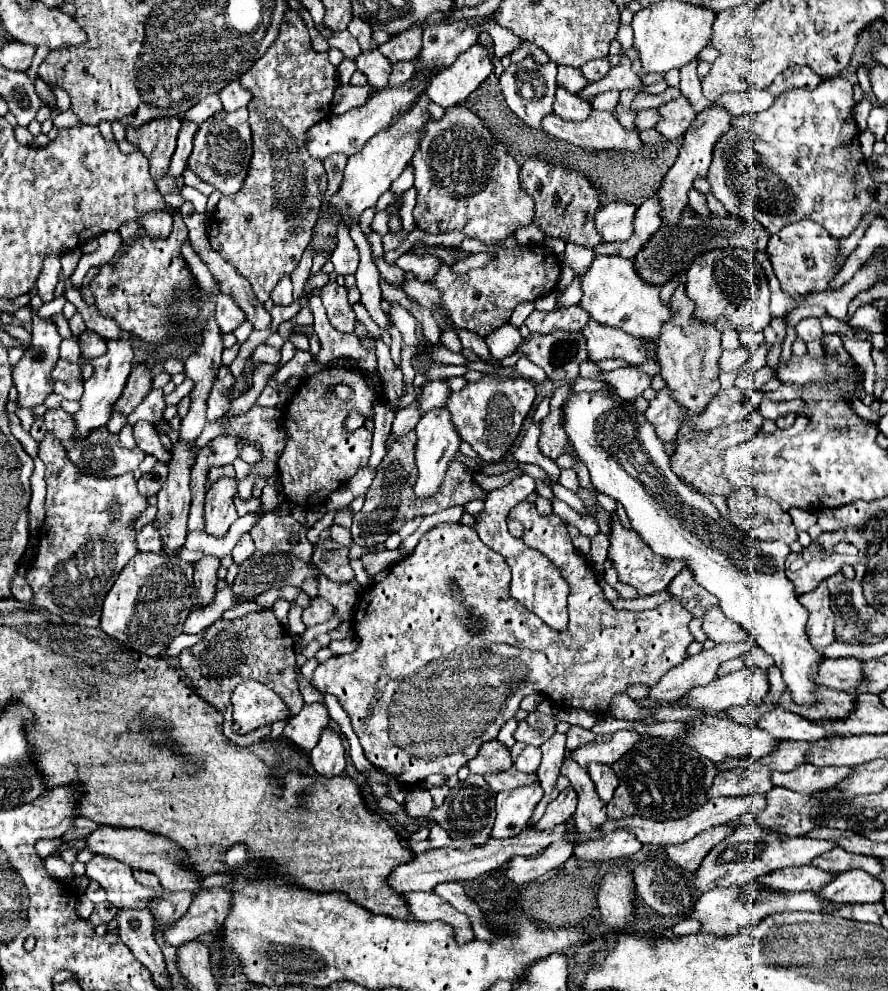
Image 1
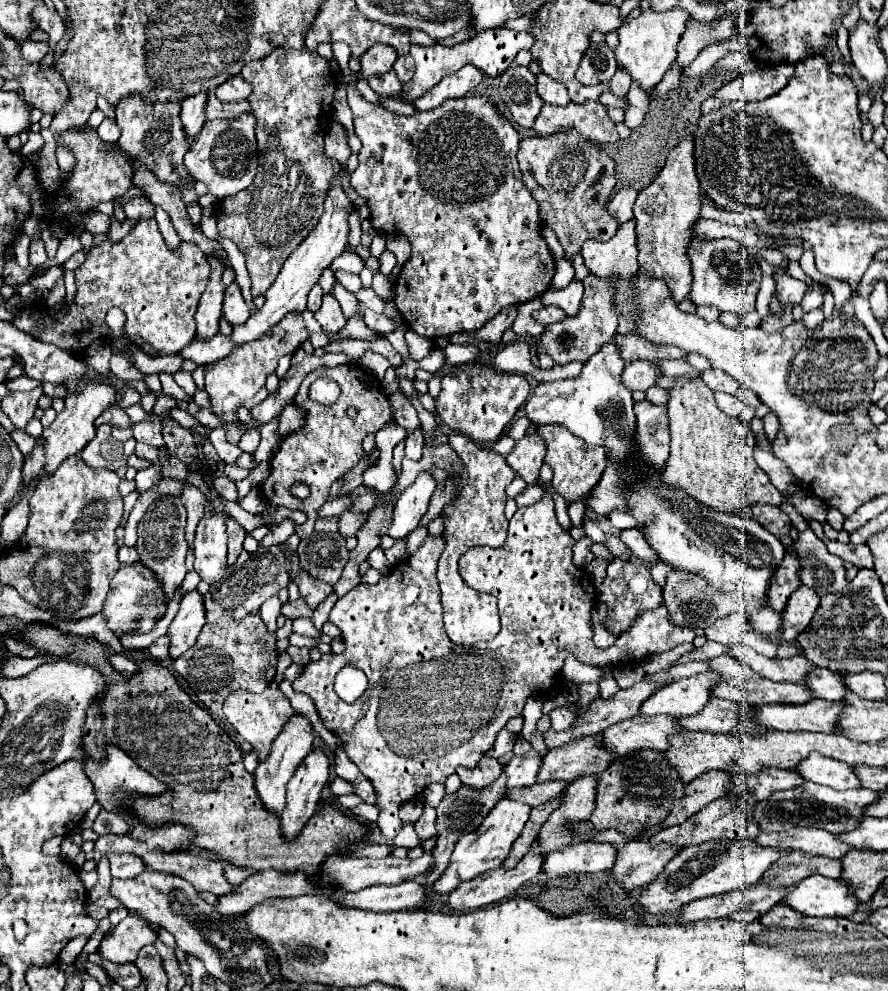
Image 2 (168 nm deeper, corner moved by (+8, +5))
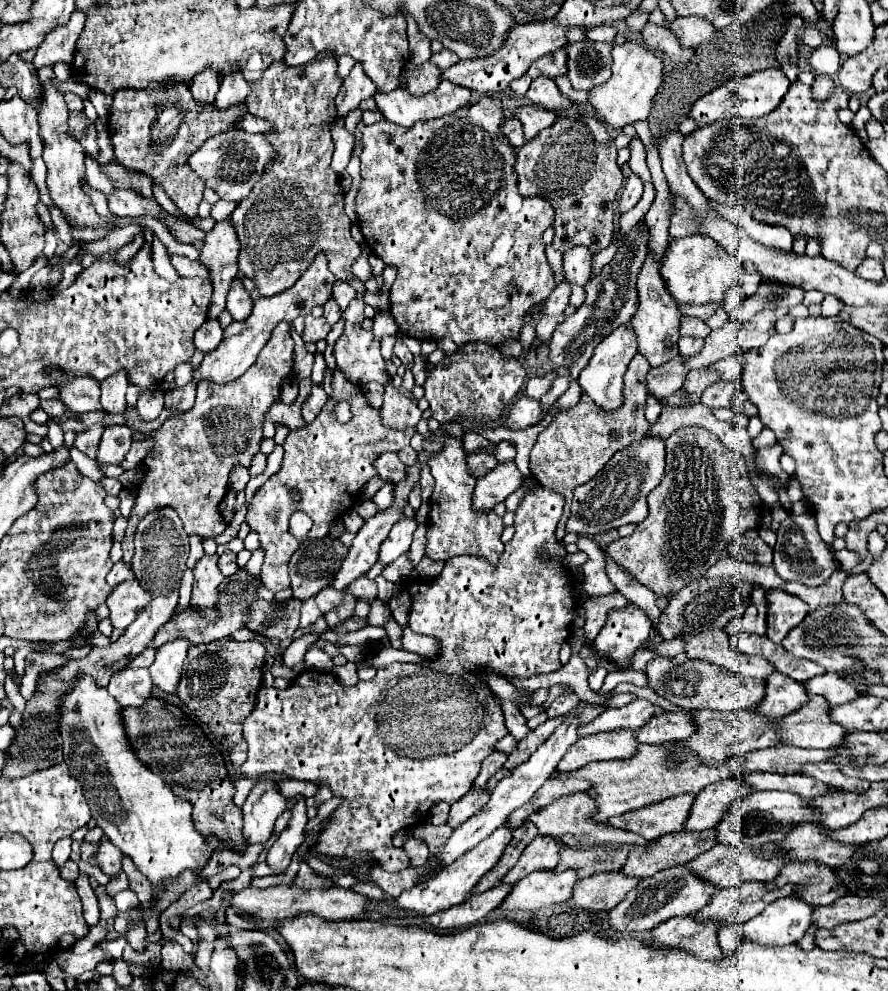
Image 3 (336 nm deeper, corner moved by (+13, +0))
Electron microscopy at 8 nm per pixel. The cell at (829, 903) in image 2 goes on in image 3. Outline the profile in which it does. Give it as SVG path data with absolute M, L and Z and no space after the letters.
M793 895L781 897L741 929L741 939L763 947L781 947L799 941L811 923L813 907Z

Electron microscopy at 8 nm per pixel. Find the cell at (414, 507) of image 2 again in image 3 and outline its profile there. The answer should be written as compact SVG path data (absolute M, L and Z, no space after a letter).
M401 519L389 533L389 537L383 541L381 549L379 549L379 563L381 565L389 565L393 563L399 555L409 551L411 539L413 539L413 531L417 529L417 519Z

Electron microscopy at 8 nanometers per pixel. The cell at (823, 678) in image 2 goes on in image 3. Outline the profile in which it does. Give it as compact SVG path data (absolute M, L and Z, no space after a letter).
M775 673L771 675L771 679L765 679L765 683L767 683L767 695L763 697L763 703L759 703L759 707L751 709L753 713L775 719L789 715L809 699L803 683L797 683L787 675Z

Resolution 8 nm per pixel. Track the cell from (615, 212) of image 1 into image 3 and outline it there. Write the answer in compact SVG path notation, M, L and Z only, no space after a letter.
M631 173L625 183L625 189L621 193L621 199L619 199L619 211L625 213L625 211L633 209L639 203L641 195L643 195L643 181L635 173Z

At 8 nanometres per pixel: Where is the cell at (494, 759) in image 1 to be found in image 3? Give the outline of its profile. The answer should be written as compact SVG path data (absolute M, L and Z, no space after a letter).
M483 789L483 791L469 791L463 799L459 799L459 801L451 807L447 825L451 825L451 829L459 827L459 825L465 823L471 815L475 815L481 807L485 807L487 801L489 801L489 793L487 793L485 789Z

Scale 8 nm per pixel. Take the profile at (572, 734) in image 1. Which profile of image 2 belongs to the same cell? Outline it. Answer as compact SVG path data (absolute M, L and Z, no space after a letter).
M556 708L550 712L550 720L552 720L552 730L562 732L562 730L570 730L570 726L576 724L574 714L568 708Z

